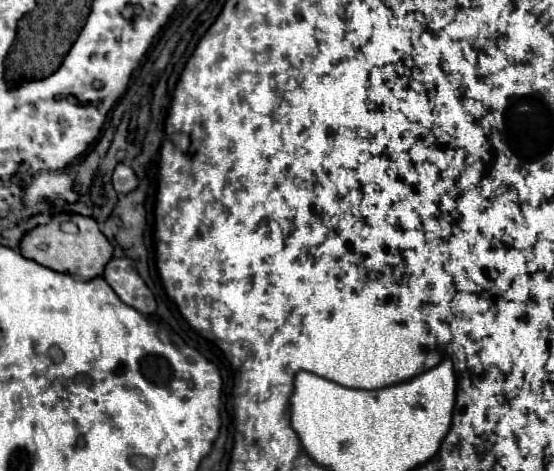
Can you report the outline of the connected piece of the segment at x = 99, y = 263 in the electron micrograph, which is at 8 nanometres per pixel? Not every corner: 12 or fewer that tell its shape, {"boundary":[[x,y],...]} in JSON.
{"boundary":[[67,214],[21,240],[25,258],[77,280],[103,274],[113,246],[87,216]]}

